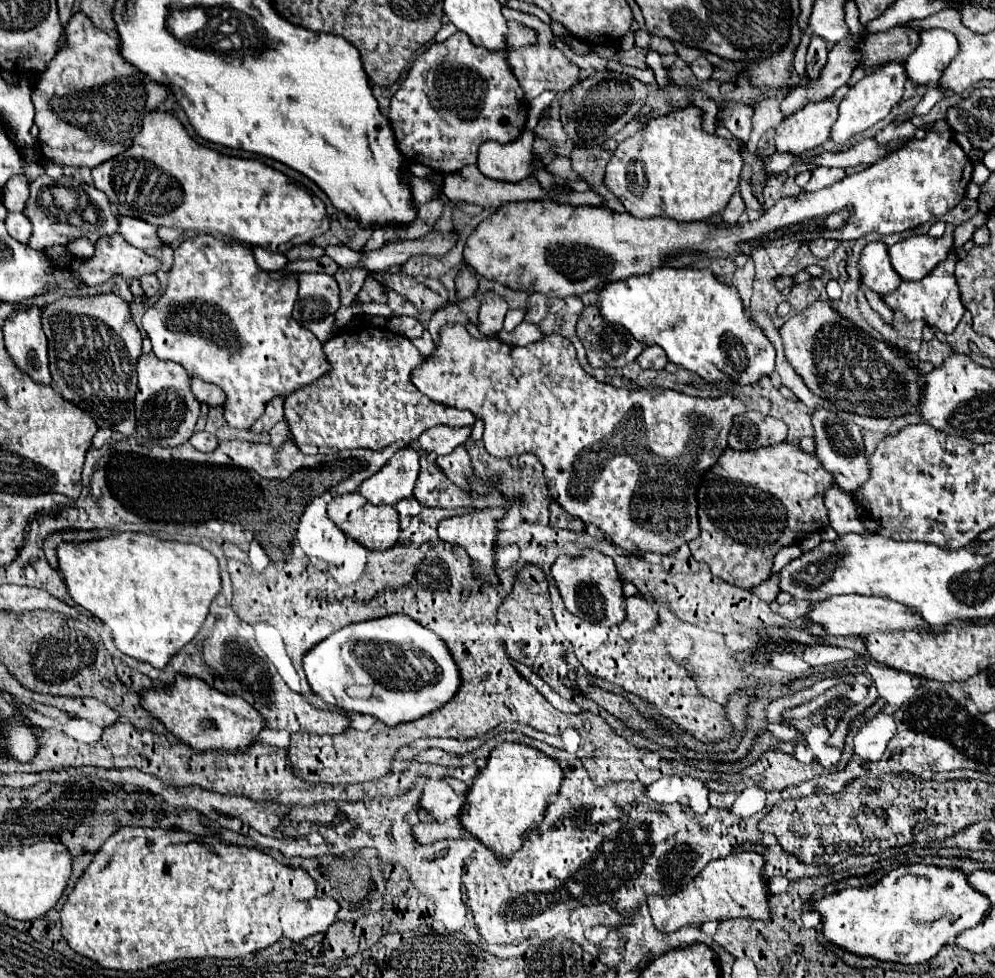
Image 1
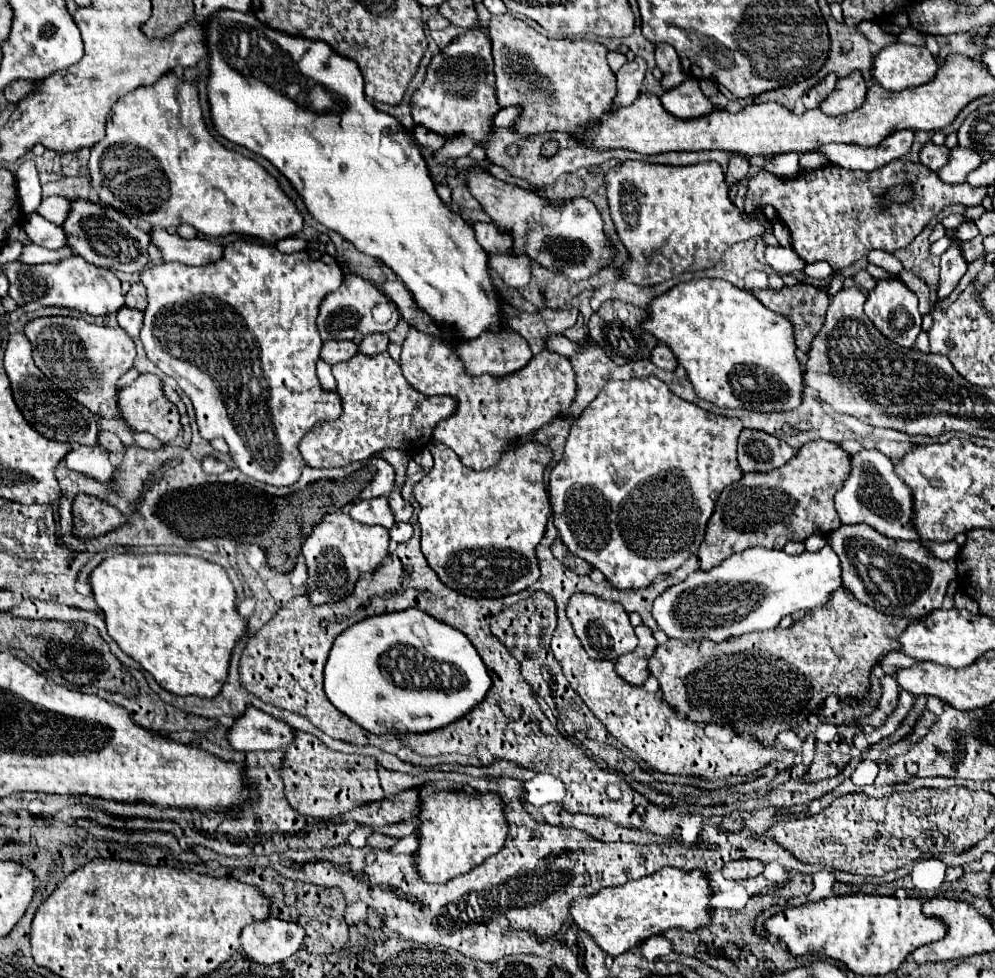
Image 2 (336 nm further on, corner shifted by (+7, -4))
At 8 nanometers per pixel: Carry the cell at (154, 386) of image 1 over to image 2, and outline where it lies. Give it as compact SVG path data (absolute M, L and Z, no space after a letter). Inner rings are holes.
M140 374L130 386L124 386L118 394L118 404L124 416L124 422L136 432L150 432L162 444L170 444L180 432L180 414L178 408L166 398L164 384L156 374Z

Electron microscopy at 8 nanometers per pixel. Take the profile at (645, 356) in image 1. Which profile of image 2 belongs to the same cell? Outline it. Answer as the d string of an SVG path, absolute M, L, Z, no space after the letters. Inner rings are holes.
M656 344L656 348L654 348L652 354L650 354L650 360L652 360L654 366L658 366L658 368L662 368L662 370L670 370L670 372L678 366L674 354L672 354L670 350L666 350L664 344Z

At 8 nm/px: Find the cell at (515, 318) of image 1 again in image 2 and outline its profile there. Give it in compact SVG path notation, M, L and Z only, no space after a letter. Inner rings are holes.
M492 254L490 268L502 276L504 284L510 288L522 288L530 282L530 260L528 256L508 256Z

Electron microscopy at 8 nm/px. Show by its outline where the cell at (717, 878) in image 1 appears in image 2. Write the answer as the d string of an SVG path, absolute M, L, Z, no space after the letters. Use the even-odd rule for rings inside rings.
M662 868L660 872L642 880L630 880L622 886L604 888L588 898L578 898L572 904L570 914L578 928L594 936L598 946L620 956L622 952L640 946L654 934L664 934L670 928L696 930L710 924L710 880L702 870L684 872L678 868Z

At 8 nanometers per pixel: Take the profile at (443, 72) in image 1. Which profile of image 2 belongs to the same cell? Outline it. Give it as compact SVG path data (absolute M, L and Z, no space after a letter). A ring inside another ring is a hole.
M468 30L456 36L442 52L434 54L426 68L426 78L412 94L410 114L414 124L426 126L442 138L466 136L476 146L486 148L494 134L494 116L500 110L496 98L496 76L490 38L480 30Z

